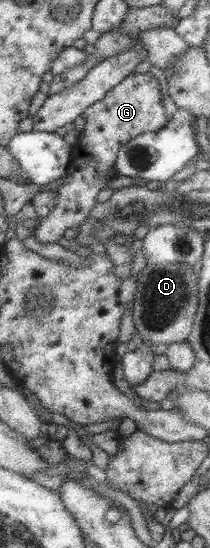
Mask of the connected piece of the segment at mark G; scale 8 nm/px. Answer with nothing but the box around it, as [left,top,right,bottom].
[33,72,166,244]

